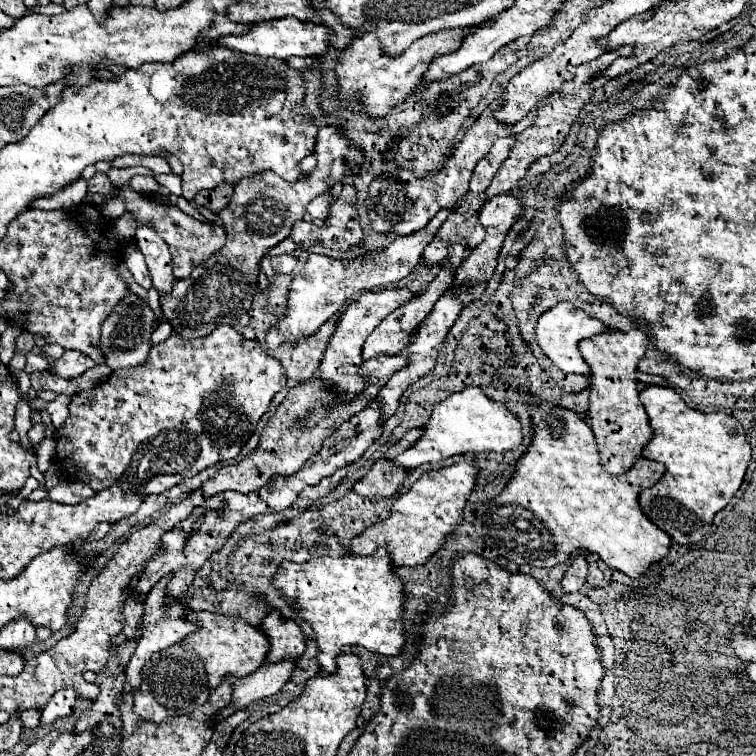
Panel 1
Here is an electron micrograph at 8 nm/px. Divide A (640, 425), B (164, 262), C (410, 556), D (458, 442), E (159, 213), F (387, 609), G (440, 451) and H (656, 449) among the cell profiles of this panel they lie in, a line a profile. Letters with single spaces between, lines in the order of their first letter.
A
B
C
D G
E
F
H

